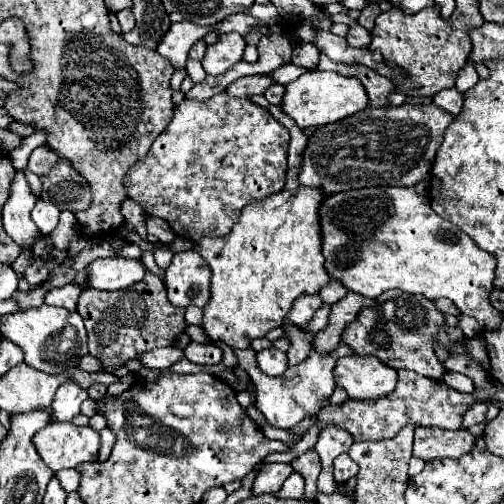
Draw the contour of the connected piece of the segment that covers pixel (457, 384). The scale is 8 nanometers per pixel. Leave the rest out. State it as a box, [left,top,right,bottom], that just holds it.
[443,371,475,393]

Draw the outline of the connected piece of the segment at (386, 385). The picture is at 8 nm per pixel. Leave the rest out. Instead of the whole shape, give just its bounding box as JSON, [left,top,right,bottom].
[335,355,397,401]

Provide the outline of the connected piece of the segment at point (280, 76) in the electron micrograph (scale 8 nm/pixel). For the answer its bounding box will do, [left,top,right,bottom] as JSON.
[269,65,305,85]

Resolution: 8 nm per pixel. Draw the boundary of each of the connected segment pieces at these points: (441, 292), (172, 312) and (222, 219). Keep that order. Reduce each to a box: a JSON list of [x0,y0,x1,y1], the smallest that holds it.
[[321,187,503,331],[77,271,185,371],[125,93,289,241]]

